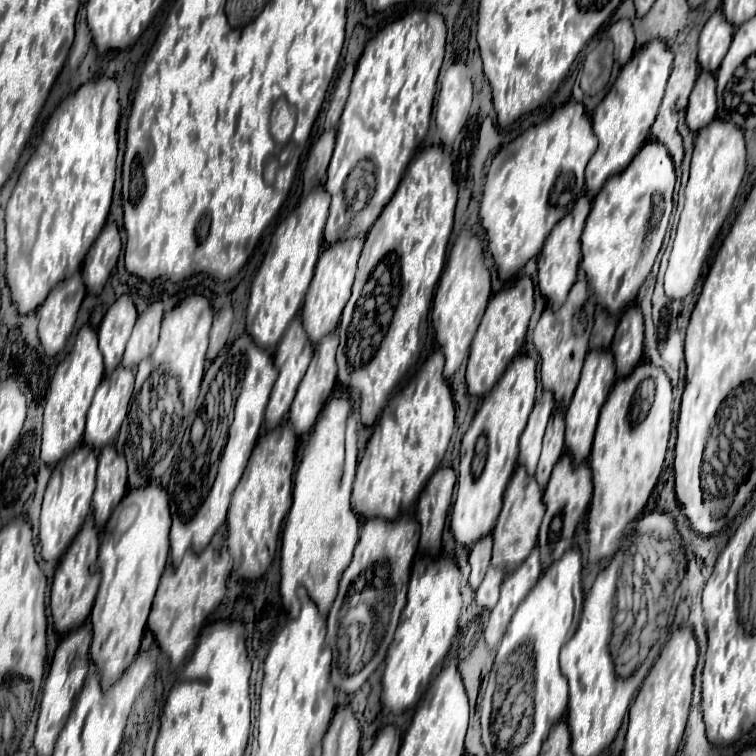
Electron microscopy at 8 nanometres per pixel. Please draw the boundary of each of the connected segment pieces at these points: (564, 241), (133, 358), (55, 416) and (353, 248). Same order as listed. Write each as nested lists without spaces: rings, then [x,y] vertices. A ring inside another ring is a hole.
[[[587,196],[579,198],[579,202],[575,202],[571,214],[567,214],[567,218],[563,218],[563,222],[559,222],[559,226],[555,226],[555,230],[551,230],[551,234],[547,236],[547,242],[543,244],[541,256],[537,258],[539,290],[555,308],[561,306],[569,288],[577,280],[577,268],[581,262],[581,232],[583,232],[589,210],[591,210],[591,200]]]
[[[157,300],[147,306],[145,312],[139,314],[131,338],[127,340],[123,366],[137,366],[143,358],[147,358],[153,348],[157,346],[159,338],[159,324],[163,318],[163,302]]]
[[[85,324],[77,336],[71,352],[55,368],[55,374],[49,380],[45,394],[45,412],[43,412],[43,442],[41,442],[41,460],[49,466],[57,464],[67,452],[75,450],[81,444],[85,414],[91,404],[93,392],[103,378],[103,356],[97,348],[97,332]]]
[[[359,234],[355,238],[345,238],[343,242],[335,242],[335,246],[327,246],[315,266],[315,274],[309,286],[309,292],[305,296],[303,304],[303,326],[313,344],[317,344],[325,334],[329,334],[341,318],[341,312],[347,304],[347,298],[351,296],[351,284],[355,278],[355,268],[357,268],[357,258],[363,248],[365,234]]]

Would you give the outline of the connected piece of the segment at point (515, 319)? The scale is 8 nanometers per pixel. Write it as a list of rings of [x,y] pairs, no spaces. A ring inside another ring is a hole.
[[[519,276],[511,288],[491,296],[469,350],[469,360],[467,360],[469,394],[485,396],[487,392],[491,392],[491,388],[495,386],[507,364],[523,348],[531,314],[533,314],[533,284],[529,276]]]

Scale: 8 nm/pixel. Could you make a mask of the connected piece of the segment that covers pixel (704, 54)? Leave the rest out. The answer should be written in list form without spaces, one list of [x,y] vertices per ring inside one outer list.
[[[717,8],[709,16],[699,36],[699,64],[703,70],[717,72],[723,56],[729,50],[731,36],[733,36],[733,26],[725,20],[721,8]]]

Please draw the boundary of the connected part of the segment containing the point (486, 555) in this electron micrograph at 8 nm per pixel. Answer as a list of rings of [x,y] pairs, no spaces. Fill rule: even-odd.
[[[485,534],[479,542],[475,542],[475,546],[471,546],[471,554],[469,554],[469,566],[471,566],[471,576],[469,576],[469,586],[475,590],[483,576],[485,570],[491,562],[491,546],[493,546],[493,536]]]

